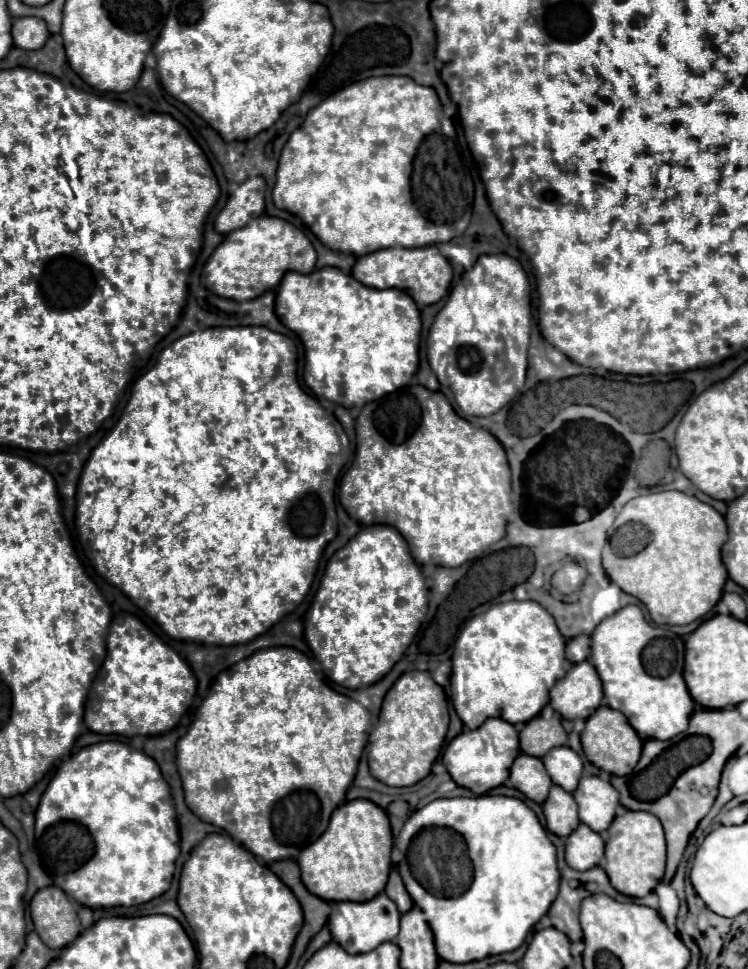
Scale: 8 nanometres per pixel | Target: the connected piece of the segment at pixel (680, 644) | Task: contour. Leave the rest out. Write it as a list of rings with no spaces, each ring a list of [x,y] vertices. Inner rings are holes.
[[[626,605],[614,615],[606,617],[592,633],[592,655],[590,663],[596,667],[604,697],[608,707],[626,715],[628,723],[636,729],[642,739],[668,741],[688,729],[688,719],[694,711],[694,701],[682,679],[684,669],[684,641],[666,627],[654,627],[644,619],[644,613],[638,605]]]

